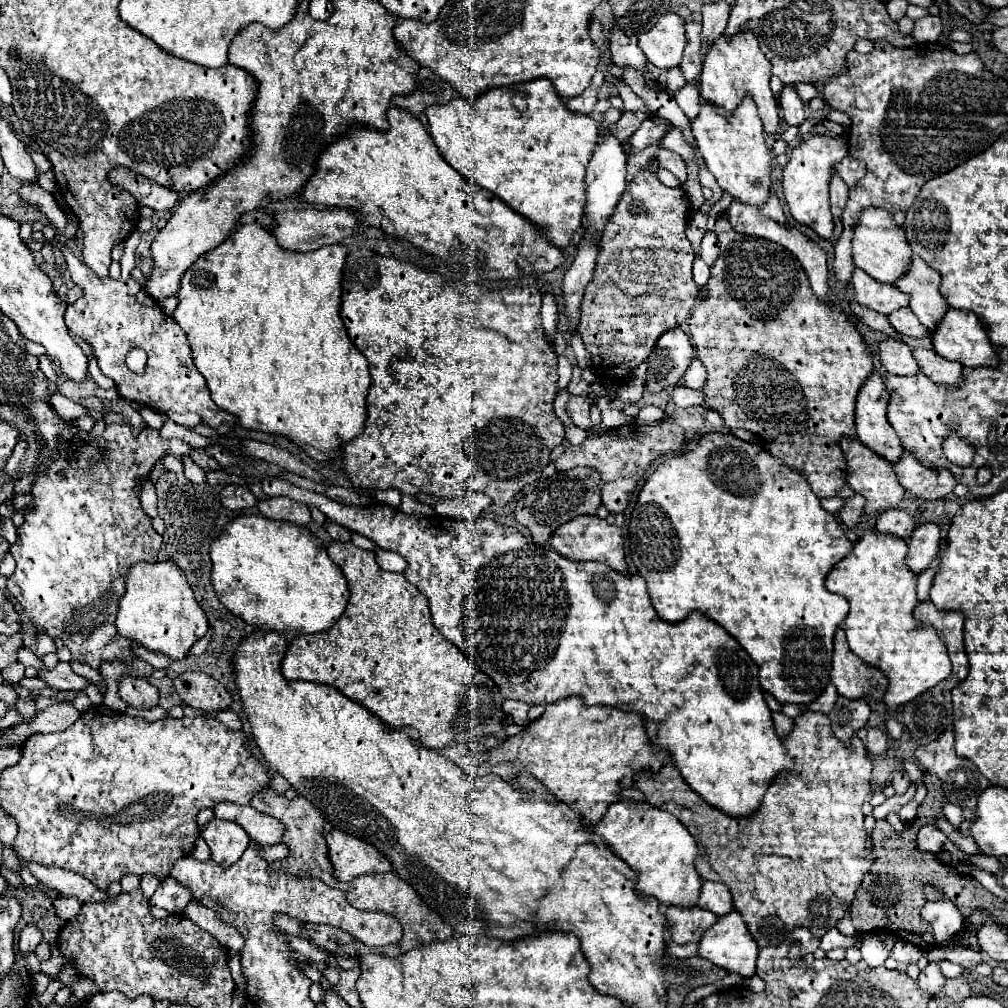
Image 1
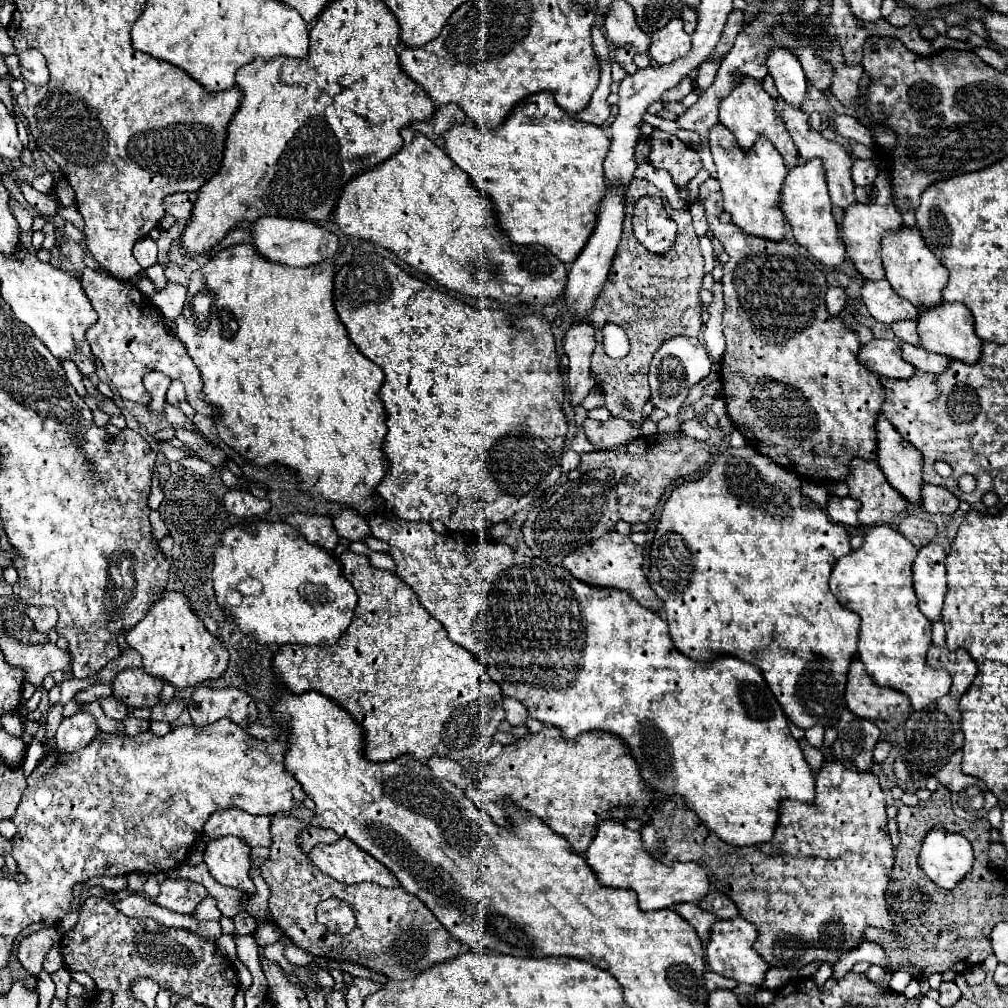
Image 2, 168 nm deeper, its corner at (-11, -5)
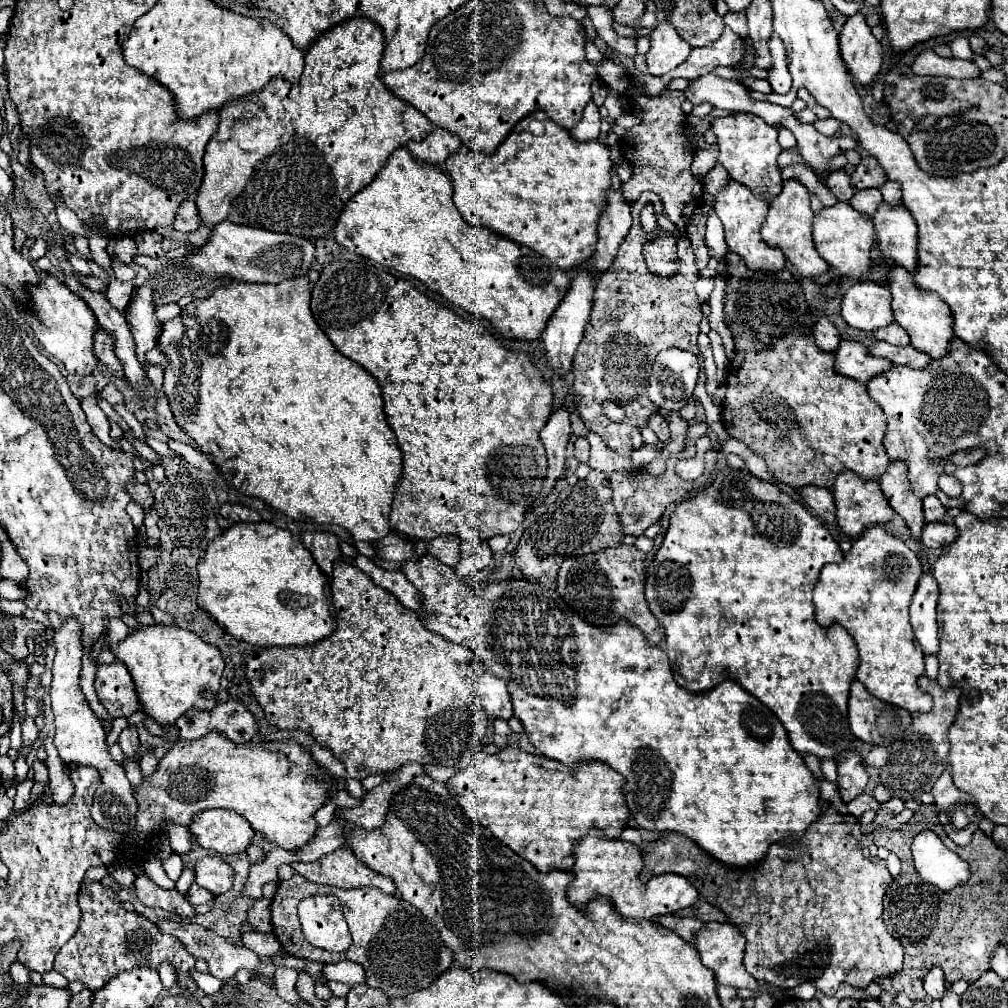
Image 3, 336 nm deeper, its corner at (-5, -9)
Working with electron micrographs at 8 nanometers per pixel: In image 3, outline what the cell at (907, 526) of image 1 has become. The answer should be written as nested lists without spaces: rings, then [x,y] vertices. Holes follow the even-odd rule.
[[[933,521],[933,523],[925,523],[923,527],[923,533],[921,533],[921,543],[925,547],[943,547],[951,541],[955,541],[955,525],[949,525],[949,523],[943,523],[943,521]]]

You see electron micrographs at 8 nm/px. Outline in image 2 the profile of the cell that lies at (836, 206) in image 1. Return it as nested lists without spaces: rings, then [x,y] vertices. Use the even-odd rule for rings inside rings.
[[[781,97],[775,99],[775,111],[777,115],[783,119],[787,131],[791,133],[791,139],[795,141],[797,149],[799,149],[799,155],[803,155],[803,159],[821,159],[823,161],[823,167],[825,167],[825,179],[827,179],[827,187],[829,187],[829,197],[831,197],[831,203],[845,209],[849,207],[851,203],[855,203],[855,185],[851,181],[851,165],[853,165],[853,157],[849,153],[847,147],[835,143],[835,141],[827,141],[823,139],[823,135],[815,129],[809,127],[809,117],[807,113],[797,107],[797,105],[791,105],[787,101],[783,101]]]

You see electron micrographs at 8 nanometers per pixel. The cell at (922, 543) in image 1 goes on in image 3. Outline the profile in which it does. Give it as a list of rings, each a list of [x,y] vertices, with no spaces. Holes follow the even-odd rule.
[[[931,571],[923,573],[911,601],[911,625],[915,639],[919,641],[923,653],[937,655],[939,651],[939,629],[937,629],[937,599],[939,585]]]

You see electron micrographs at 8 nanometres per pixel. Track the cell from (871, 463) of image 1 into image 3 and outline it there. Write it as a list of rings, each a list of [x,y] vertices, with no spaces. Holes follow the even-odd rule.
[[[843,471],[835,479],[833,497],[835,497],[835,507],[837,507],[837,523],[839,523],[841,531],[849,537],[857,537],[873,525],[883,525],[883,523],[891,521],[891,517],[895,515],[889,501],[885,499],[879,483],[877,481],[863,481],[851,471]]]

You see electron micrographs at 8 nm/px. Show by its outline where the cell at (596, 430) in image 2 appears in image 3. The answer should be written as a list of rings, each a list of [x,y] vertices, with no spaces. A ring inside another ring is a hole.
[[[579,437],[575,441],[575,457],[577,457],[577,461],[583,461],[583,463],[589,461],[589,443],[585,437]]]

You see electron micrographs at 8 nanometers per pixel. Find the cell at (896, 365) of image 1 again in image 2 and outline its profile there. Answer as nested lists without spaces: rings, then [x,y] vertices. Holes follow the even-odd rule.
[[[871,339],[869,343],[861,345],[857,361],[869,371],[891,379],[909,379],[915,371],[913,365],[903,361],[899,345],[887,339]]]

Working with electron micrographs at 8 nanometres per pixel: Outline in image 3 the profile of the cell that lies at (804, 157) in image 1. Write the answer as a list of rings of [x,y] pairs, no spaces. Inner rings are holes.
[[[787,179],[783,181],[781,193],[771,201],[769,213],[761,225],[761,237],[767,241],[767,245],[779,247],[803,277],[821,275],[829,271],[829,263],[825,263],[823,257],[819,257],[813,245],[813,235],[811,235],[813,217],[815,213],[811,211],[811,203],[809,203],[809,189],[797,179]]]

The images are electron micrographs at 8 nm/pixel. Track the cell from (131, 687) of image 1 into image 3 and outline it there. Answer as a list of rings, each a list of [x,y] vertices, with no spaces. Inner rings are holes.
[[[121,661],[101,665],[97,669],[95,689],[99,701],[113,719],[131,717],[135,711],[139,711],[139,695],[135,693],[135,683],[131,681],[127,667]]]

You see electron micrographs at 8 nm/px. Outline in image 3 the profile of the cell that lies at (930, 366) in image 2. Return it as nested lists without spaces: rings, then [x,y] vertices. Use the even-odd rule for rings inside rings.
[[[877,341],[875,345],[869,347],[869,351],[875,357],[885,357],[895,365],[907,365],[911,369],[925,369],[931,361],[931,357],[927,353],[919,353],[915,347],[897,347],[885,341]]]

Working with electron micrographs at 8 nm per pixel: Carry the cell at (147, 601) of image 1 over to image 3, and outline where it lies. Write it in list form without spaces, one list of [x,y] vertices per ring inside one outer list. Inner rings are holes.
[[[145,625],[127,639],[113,643],[111,651],[123,661],[135,681],[143,711],[161,725],[175,723],[191,707],[213,709],[223,673],[223,657],[217,647],[205,643],[199,635],[175,625]]]

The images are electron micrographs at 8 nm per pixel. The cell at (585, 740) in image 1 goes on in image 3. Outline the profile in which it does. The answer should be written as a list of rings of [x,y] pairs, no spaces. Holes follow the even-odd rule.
[[[503,747],[495,755],[475,755],[471,765],[457,771],[445,785],[455,793],[457,803],[475,823],[487,827],[499,841],[503,841],[509,849],[533,863],[543,873],[555,869],[571,871],[575,861],[573,849],[591,831],[591,827],[611,839],[617,839],[629,823],[629,809],[621,791],[623,777],[619,777],[615,769],[607,769],[607,765],[601,761],[587,761],[587,765],[579,765],[577,771],[573,769],[567,773],[541,767],[539,757],[519,747]]]

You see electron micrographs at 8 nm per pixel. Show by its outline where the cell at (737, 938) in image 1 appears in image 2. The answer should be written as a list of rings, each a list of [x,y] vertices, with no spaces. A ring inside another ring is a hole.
[[[741,915],[717,921],[717,925],[713,925],[713,929],[711,929],[711,939],[705,947],[709,971],[719,973],[723,977],[731,977],[731,979],[745,983],[745,985],[761,987],[765,981],[769,965],[765,965],[761,961],[761,957],[757,957],[757,953],[753,953],[753,941],[755,939],[757,939],[755,927],[749,921],[745,921]]]

